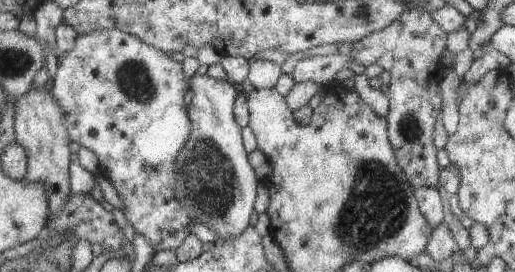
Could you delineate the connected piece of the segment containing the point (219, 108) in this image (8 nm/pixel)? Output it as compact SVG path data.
M207 73L196 75L189 80L189 91L193 100L187 108L187 118L191 122L191 132L187 142L173 164L173 178L175 178L175 198L183 212L195 224L203 224L216 234L219 240L229 240L243 233L250 225L251 214L257 198L257 187L260 181L248 160L245 151L241 128L234 118L234 101L238 92L234 90L231 82L215 80Z

